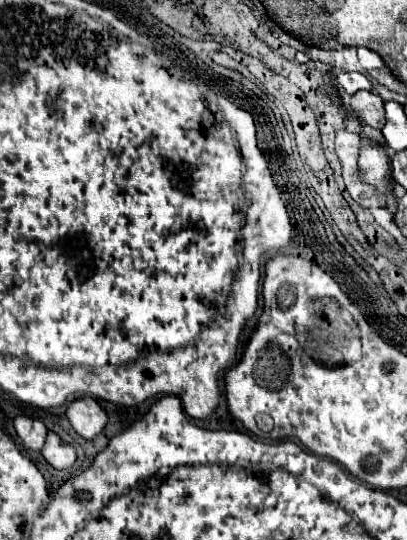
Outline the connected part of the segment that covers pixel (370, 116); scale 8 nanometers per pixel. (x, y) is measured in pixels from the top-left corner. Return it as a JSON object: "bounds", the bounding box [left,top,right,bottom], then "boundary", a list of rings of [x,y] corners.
{"bounds":[351,91,385,133],"boundary":[[[359,91],[351,97],[351,105],[363,113],[363,121],[367,121],[367,127],[371,133],[379,133],[385,125],[385,109],[383,109],[383,99],[373,93],[373,91]]]}

